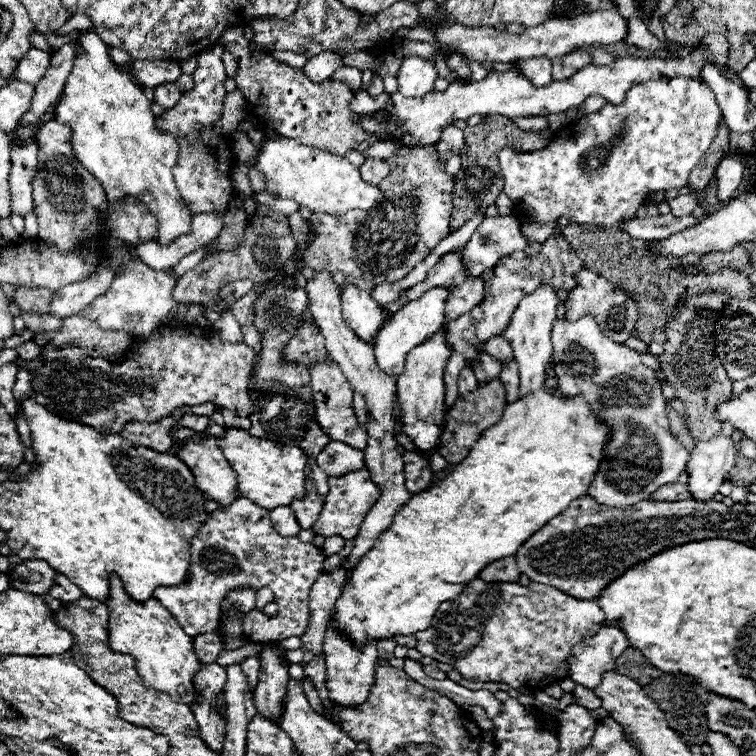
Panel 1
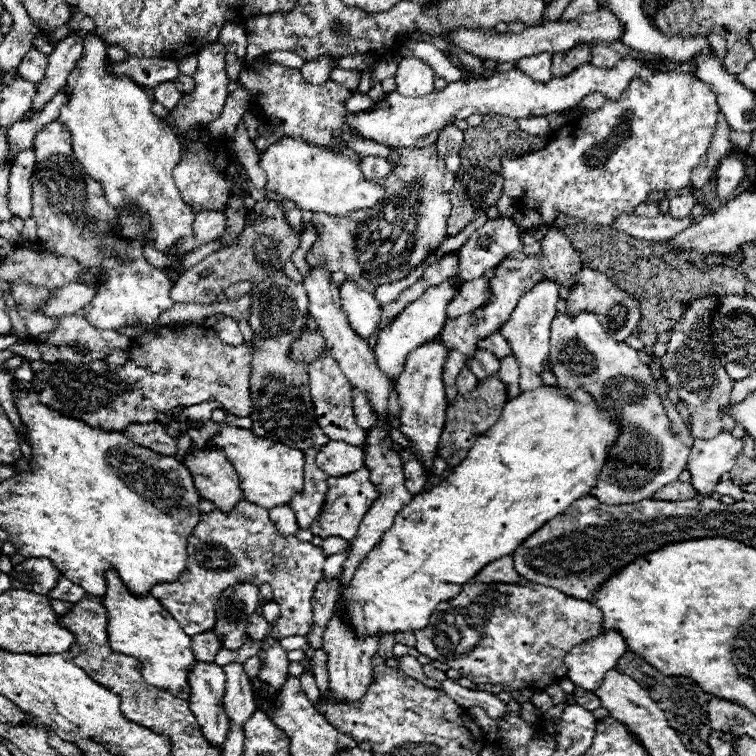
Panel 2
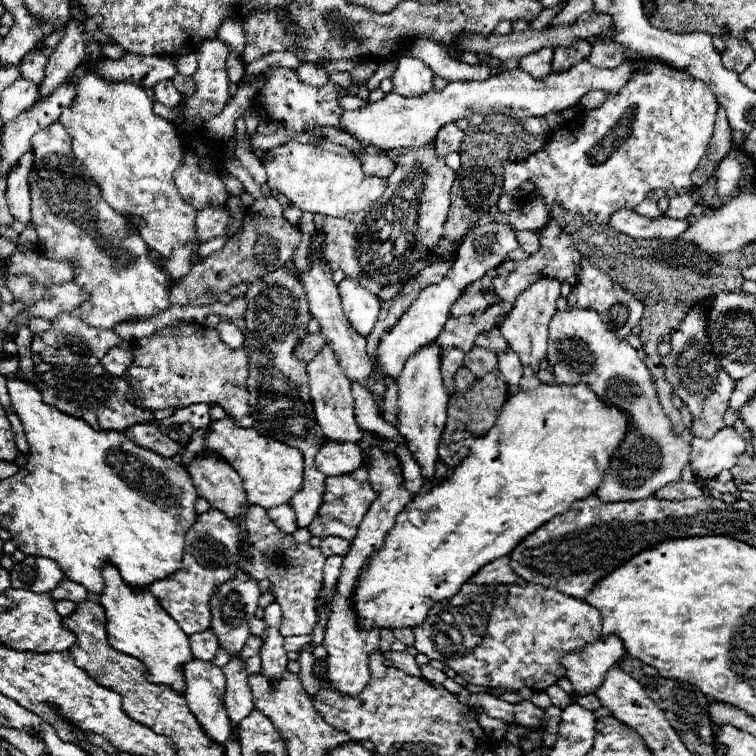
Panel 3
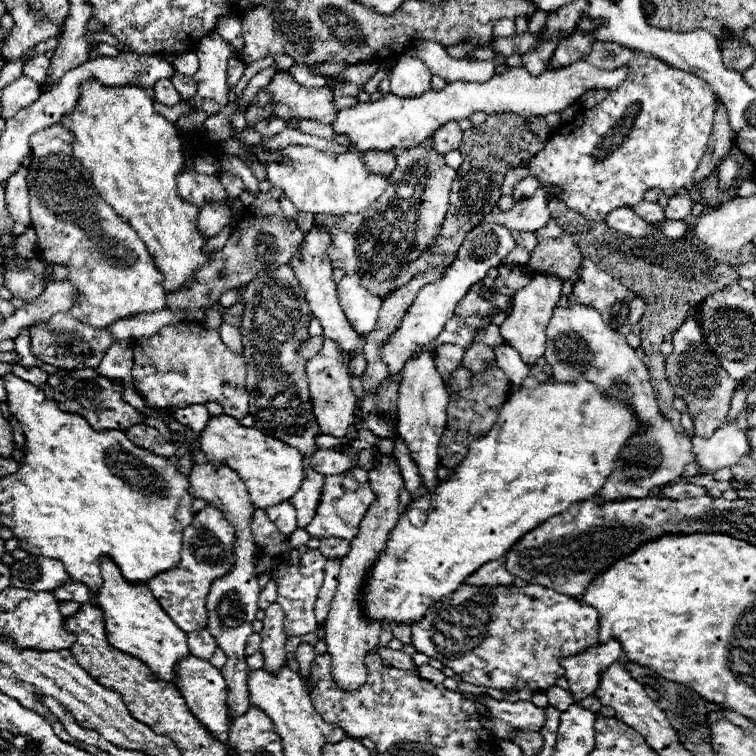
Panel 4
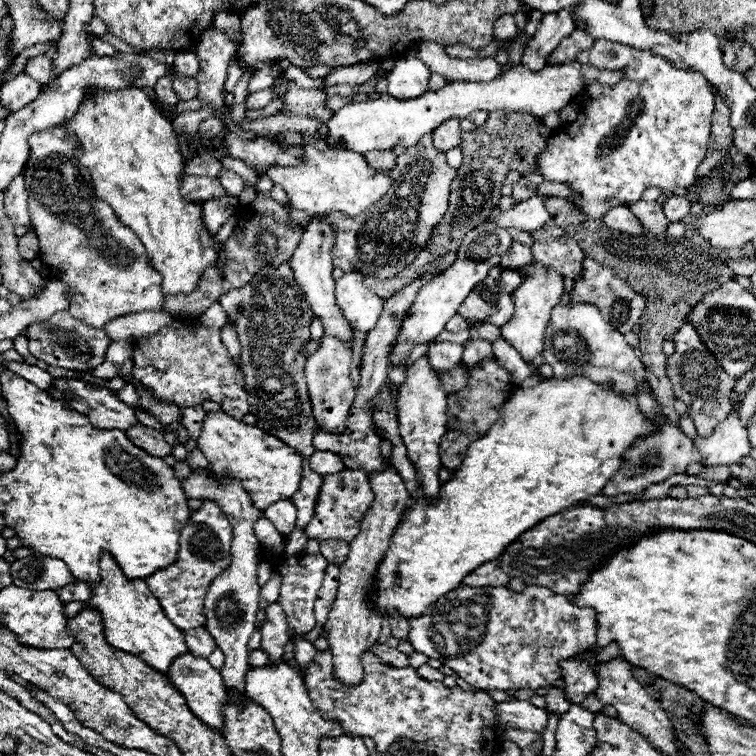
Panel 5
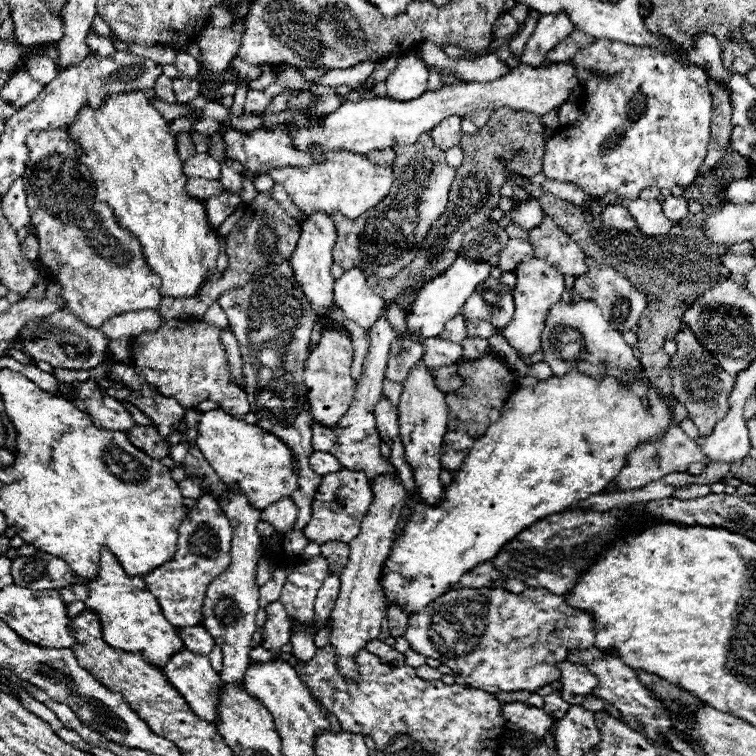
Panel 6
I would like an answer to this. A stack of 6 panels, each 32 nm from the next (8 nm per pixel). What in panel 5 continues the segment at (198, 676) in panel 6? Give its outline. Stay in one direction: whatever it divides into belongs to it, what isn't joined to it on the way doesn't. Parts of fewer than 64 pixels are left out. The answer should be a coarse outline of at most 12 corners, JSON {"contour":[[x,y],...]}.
{"contour":[[176,656],[168,680],[190,710],[222,726],[226,686],[206,658]]}

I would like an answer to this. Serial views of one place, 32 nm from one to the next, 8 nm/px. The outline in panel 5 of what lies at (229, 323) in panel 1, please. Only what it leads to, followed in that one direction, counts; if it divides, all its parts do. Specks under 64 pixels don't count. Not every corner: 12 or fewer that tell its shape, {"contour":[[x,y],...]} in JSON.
{"contour":[[234,326],[220,330],[224,348],[232,360],[240,358],[240,342]]}

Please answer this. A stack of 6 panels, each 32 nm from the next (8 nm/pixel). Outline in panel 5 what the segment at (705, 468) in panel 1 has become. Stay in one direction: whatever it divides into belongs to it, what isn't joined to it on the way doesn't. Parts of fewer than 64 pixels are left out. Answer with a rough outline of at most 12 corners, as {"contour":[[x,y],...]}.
{"contour":[[740,412],[712,436],[696,438],[704,466],[734,464],[750,454]]}

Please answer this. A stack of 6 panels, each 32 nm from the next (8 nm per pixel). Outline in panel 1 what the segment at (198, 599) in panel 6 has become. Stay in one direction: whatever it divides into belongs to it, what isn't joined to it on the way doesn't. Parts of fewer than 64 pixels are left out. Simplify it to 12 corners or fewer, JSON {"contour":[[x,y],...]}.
{"contour":[[238,498],[190,540],[184,584],[154,598],[194,638],[218,630],[230,588],[270,586],[278,616],[252,642],[308,630],[326,556]]}

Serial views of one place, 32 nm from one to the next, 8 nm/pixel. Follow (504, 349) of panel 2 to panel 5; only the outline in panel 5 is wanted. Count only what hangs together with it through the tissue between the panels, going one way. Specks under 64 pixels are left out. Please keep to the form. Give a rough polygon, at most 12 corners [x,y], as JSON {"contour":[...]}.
{"contour":[[472,322],[470,336],[496,340],[500,328],[488,322]]}

